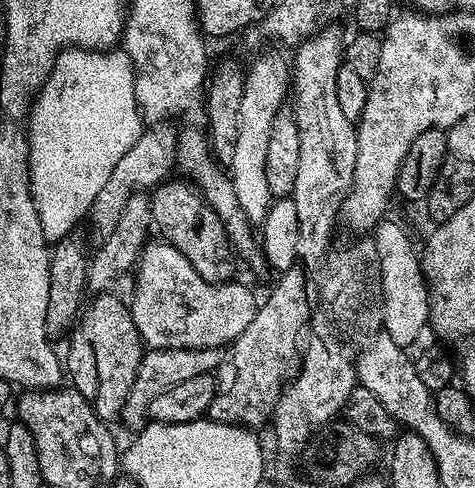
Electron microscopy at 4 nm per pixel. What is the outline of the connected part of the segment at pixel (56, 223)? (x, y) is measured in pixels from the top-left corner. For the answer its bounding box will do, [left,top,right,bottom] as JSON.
[26,48,146,237]

